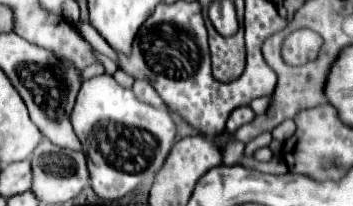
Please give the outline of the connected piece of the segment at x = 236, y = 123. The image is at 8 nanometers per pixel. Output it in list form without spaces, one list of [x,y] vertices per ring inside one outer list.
[[[241,106],[241,108],[233,110],[231,116],[229,116],[229,120],[227,120],[227,132],[233,134],[241,124],[251,122],[251,118],[255,118],[255,112],[251,108],[247,108],[247,106]]]

